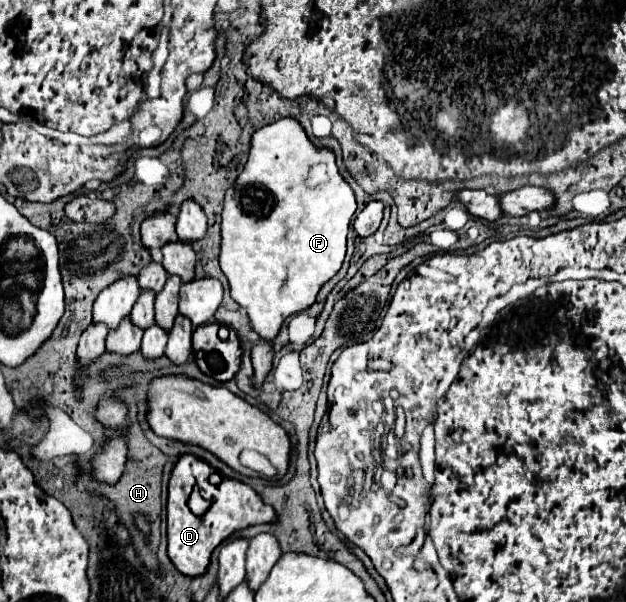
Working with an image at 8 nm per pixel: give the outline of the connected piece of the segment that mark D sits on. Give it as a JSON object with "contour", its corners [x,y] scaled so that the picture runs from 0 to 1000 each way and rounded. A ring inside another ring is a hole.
{"contour":[[[288,754],[268,801],[268,924],[278,934],[278,940],[297,953],[297,957],[319,957],[326,953],[339,914],[364,894],[371,884],[403,874],[403,870],[422,870],[435,867],[441,860],[441,850],[435,841],[422,837],[419,827],[406,811],[399,811],[390,801],[355,794],[348,807],[332,801],[332,791],[339,787],[339,774],[326,767],[323,761],[310,754]],[[316,807],[319,821],[339,834],[339,841],[323,854],[313,857],[300,844],[300,824],[307,811]]]}

